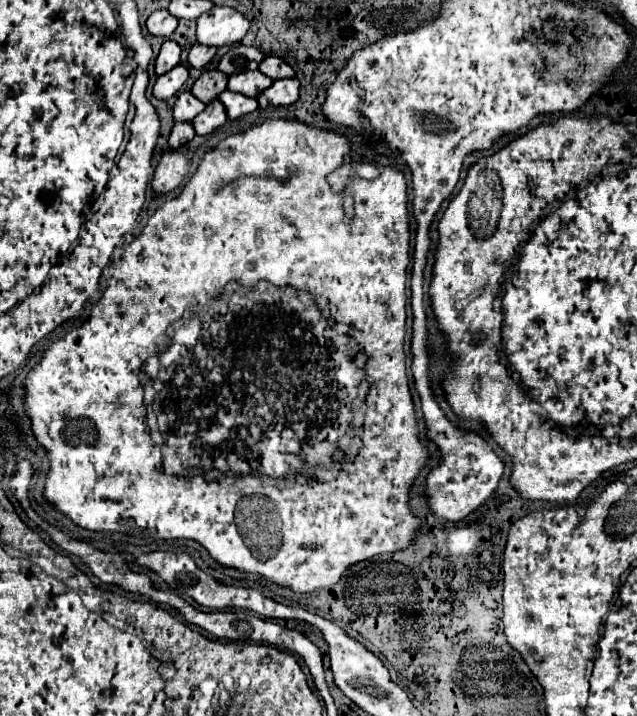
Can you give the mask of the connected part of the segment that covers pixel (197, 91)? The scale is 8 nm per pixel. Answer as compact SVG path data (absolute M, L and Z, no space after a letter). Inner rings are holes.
M212 69L212 71L204 71L192 85L192 93L202 101L202 103L208 103L212 99L216 99L224 89L226 89L226 83L228 83L228 75L226 73L220 73L218 69Z

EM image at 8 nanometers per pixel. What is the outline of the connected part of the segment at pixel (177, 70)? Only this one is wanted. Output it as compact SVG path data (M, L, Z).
M176 65L168 73L160 75L156 85L154 85L154 97L156 99L170 99L178 93L178 89L186 83L188 79L188 69L184 65Z

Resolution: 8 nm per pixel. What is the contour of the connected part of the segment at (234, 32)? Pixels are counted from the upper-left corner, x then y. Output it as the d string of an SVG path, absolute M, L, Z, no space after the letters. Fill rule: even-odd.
M212 7L208 13L202 13L198 17L196 37L198 43L222 47L228 43L238 43L246 35L248 27L250 27L248 19L236 9Z

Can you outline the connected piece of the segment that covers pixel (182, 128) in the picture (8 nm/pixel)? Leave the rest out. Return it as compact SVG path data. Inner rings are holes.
M174 123L174 127L172 127L172 131L170 131L170 139L168 139L168 143L170 143L170 147L172 149L178 149L178 147L182 147L182 145L186 145L186 143L190 143L192 139L194 139L194 129L192 129L192 125L190 123Z

